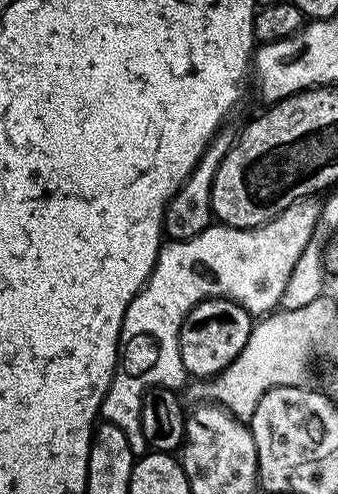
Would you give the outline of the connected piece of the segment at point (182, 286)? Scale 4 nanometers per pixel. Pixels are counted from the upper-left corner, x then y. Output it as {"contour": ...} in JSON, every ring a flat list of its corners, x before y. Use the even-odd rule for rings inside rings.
{"contour":[[318,197,299,198,293,204,289,204,289,208,280,212,273,221,266,222,263,226,242,230,212,224,191,238,167,240,160,246,153,272,125,312,125,320,119,333,119,363,115,365,115,375,101,407,102,421,113,424,121,428,121,432,125,432,125,440,129,440,129,448,135,455,142,456,149,450,145,432,141,432,141,400,149,384,158,384,161,388,179,392,182,391,183,381,188,381,189,375,181,364,179,351,179,333,185,316,198,302,210,298,233,300,252,316,267,314,271,309,276,309,281,300,281,292,285,292,285,283,293,272,293,264,297,264,301,252,305,252,305,244,309,244,315,238,320,205]]}

